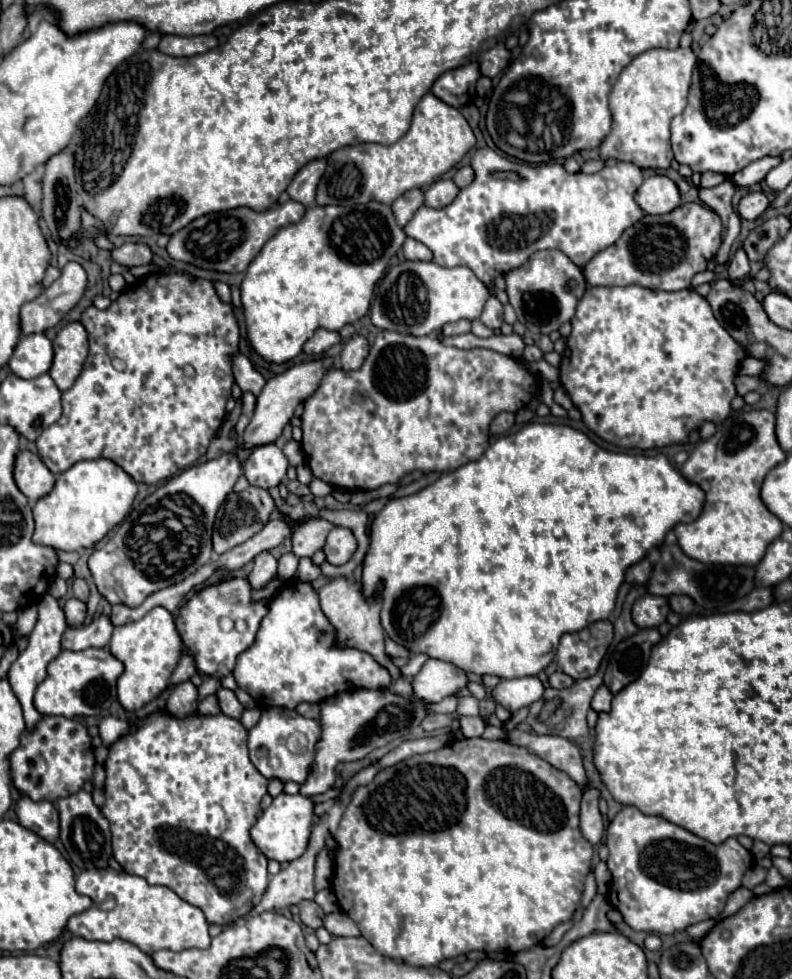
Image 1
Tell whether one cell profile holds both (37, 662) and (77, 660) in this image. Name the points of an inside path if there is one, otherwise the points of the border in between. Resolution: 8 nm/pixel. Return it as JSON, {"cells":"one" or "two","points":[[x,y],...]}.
{"cells":"two","points":[[44,716],[35,709],[33,703],[34,694],[39,683],[42,683],[45,677],[47,677],[49,663],[62,650]]}

